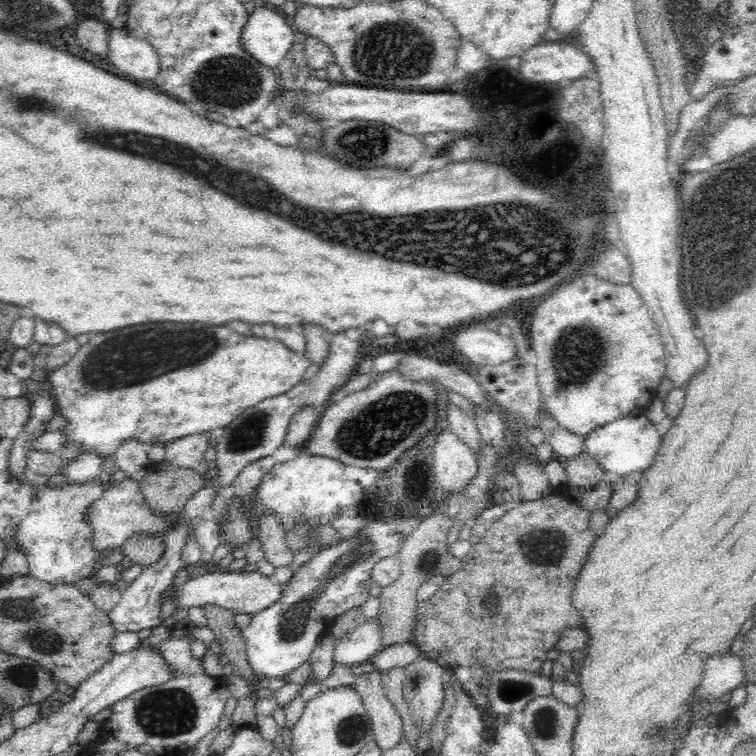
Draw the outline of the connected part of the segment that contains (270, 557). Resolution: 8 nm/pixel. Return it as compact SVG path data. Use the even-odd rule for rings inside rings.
M263 513L258 526L259 539L264 551L264 559L274 567L287 567L293 561L294 552L286 543L284 531L276 513Z

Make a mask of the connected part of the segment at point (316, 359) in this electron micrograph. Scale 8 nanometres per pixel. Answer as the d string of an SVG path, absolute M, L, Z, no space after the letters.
M312 324L312 326L304 326L304 330L300 330L303 333L303 337L306 341L306 348L303 353L310 361L310 366L304 374L304 378L309 378L324 364L324 360L328 358L328 352L330 352L331 341L326 338L331 332L324 330L322 326L318 324Z

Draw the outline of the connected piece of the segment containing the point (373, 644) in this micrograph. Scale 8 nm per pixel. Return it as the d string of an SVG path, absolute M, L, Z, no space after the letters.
M378 616L338 638L334 658L340 664L365 664L384 649Z

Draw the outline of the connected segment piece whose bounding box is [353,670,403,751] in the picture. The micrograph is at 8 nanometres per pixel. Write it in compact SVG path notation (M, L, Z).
M373 670L357 676L353 687L370 717L376 746L382 751L390 750L402 738L403 718L385 696L380 672Z

